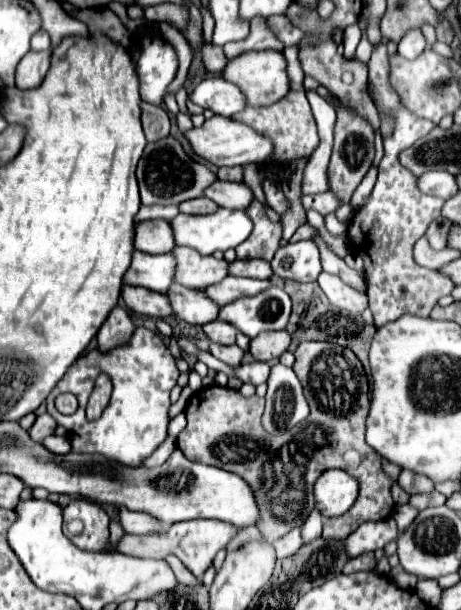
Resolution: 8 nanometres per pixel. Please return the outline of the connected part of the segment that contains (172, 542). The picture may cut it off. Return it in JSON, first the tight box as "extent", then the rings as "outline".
{"extent":[118,520,238,578],"outline":[[[188,520],[188,522],[176,522],[170,526],[168,534],[164,536],[134,536],[134,534],[124,534],[124,538],[118,544],[118,550],[128,556],[140,556],[140,558],[164,558],[166,554],[176,554],[182,564],[196,574],[196,578],[202,578],[208,566],[212,564],[214,556],[228,546],[228,542],[236,536],[238,528],[220,522],[220,520]]]}

